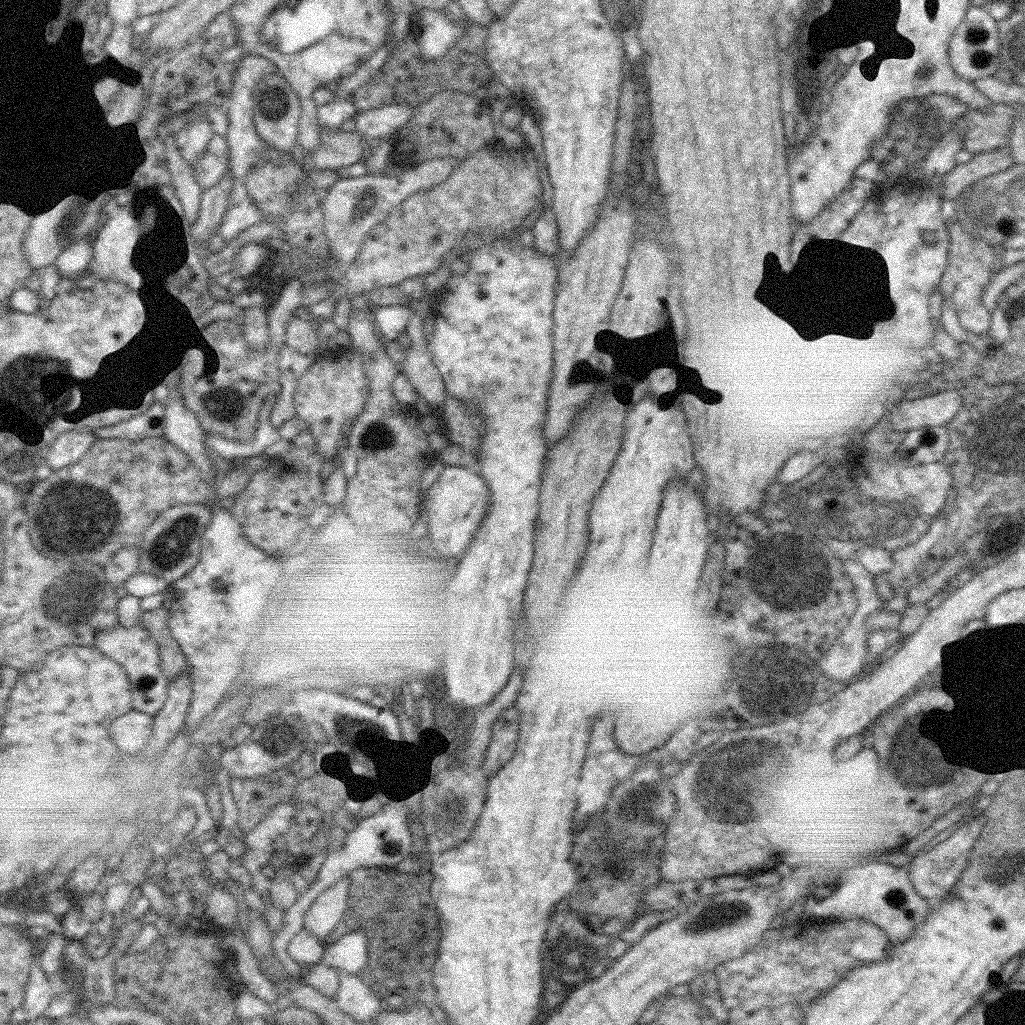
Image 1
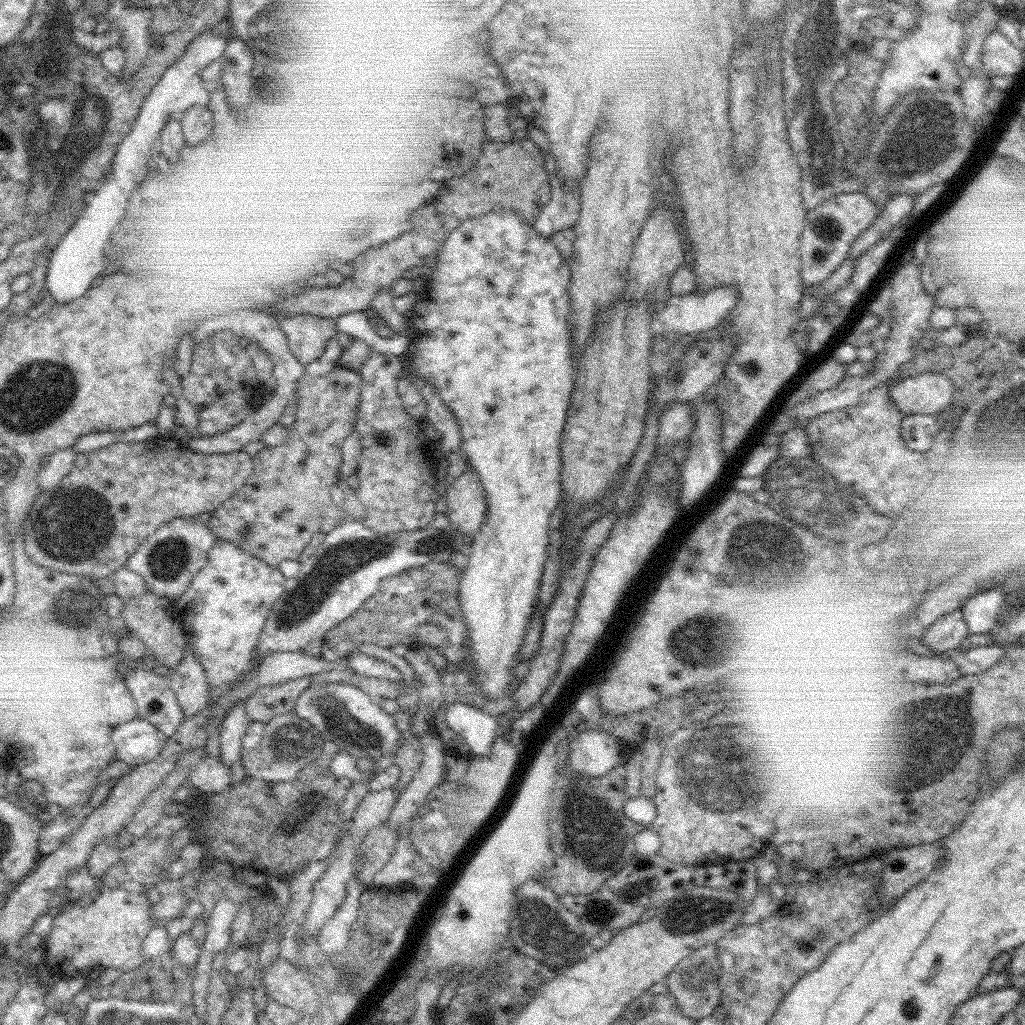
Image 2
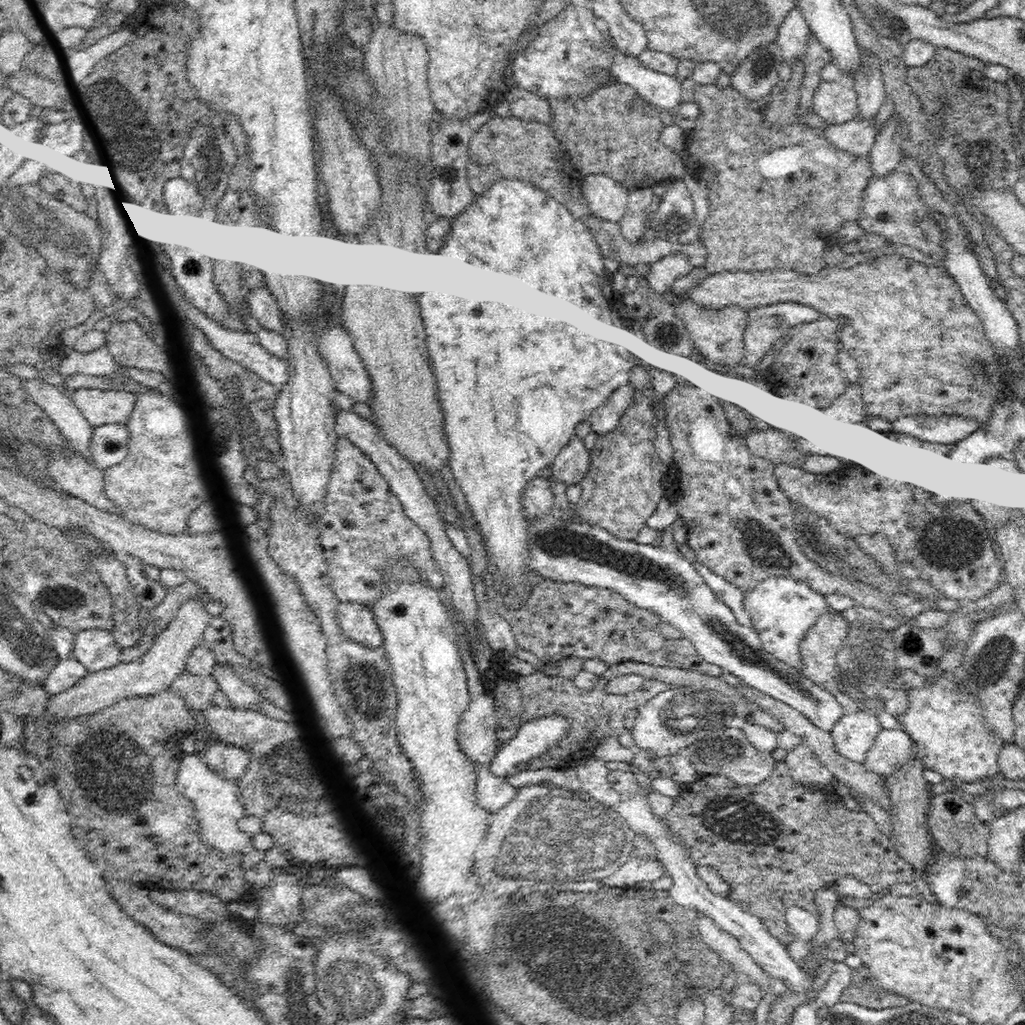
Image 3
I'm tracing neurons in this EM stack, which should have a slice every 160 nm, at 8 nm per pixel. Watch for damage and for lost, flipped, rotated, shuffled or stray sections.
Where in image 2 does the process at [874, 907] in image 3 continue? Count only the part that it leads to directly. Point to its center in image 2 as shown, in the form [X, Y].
[108, 934]

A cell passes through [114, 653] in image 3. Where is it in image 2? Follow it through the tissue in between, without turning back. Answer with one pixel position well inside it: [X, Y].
[946, 633]

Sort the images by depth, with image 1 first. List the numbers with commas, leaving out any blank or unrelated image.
1, 2, 3

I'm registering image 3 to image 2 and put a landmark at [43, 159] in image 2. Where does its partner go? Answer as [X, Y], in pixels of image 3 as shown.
[987, 144]

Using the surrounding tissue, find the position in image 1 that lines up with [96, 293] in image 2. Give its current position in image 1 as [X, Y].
[94, 292]

